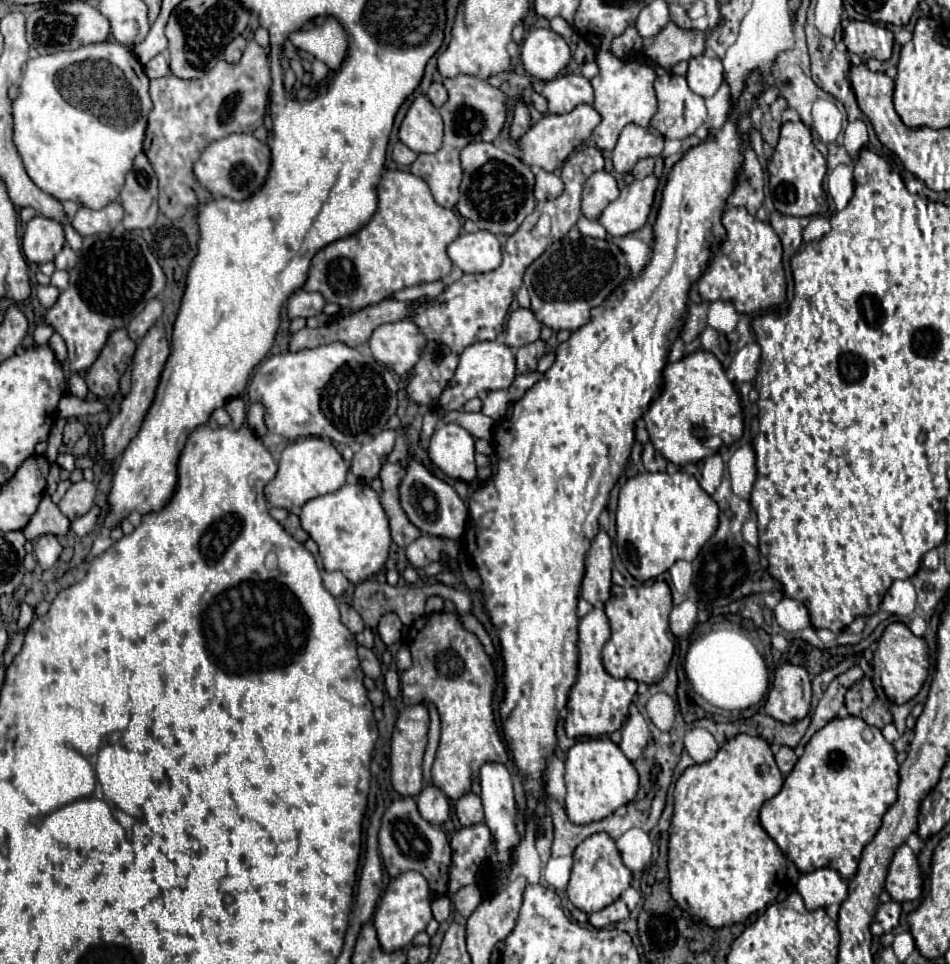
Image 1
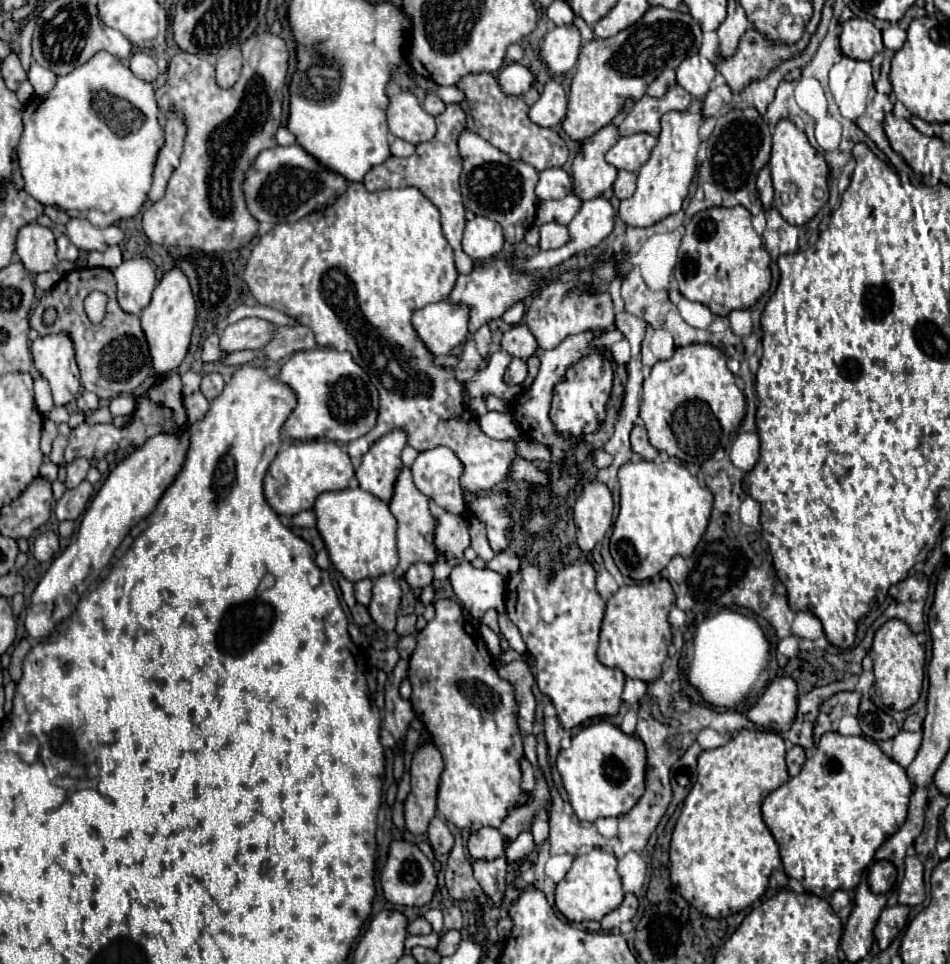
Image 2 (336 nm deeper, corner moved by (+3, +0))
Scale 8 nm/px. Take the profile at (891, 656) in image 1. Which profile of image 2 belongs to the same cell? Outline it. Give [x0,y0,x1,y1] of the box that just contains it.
[873,620,925,710]

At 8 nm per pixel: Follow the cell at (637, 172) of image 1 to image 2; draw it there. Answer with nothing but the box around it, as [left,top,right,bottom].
[613,170,637,200]

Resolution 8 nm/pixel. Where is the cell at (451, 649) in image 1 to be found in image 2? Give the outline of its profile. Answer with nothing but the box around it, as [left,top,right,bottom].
[409,600,525,830]

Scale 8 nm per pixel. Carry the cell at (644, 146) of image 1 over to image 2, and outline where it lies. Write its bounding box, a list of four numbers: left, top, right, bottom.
[605,132,655,172]

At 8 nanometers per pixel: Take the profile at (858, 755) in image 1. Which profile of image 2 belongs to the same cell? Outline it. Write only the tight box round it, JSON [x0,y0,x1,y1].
[763,732,911,896]

